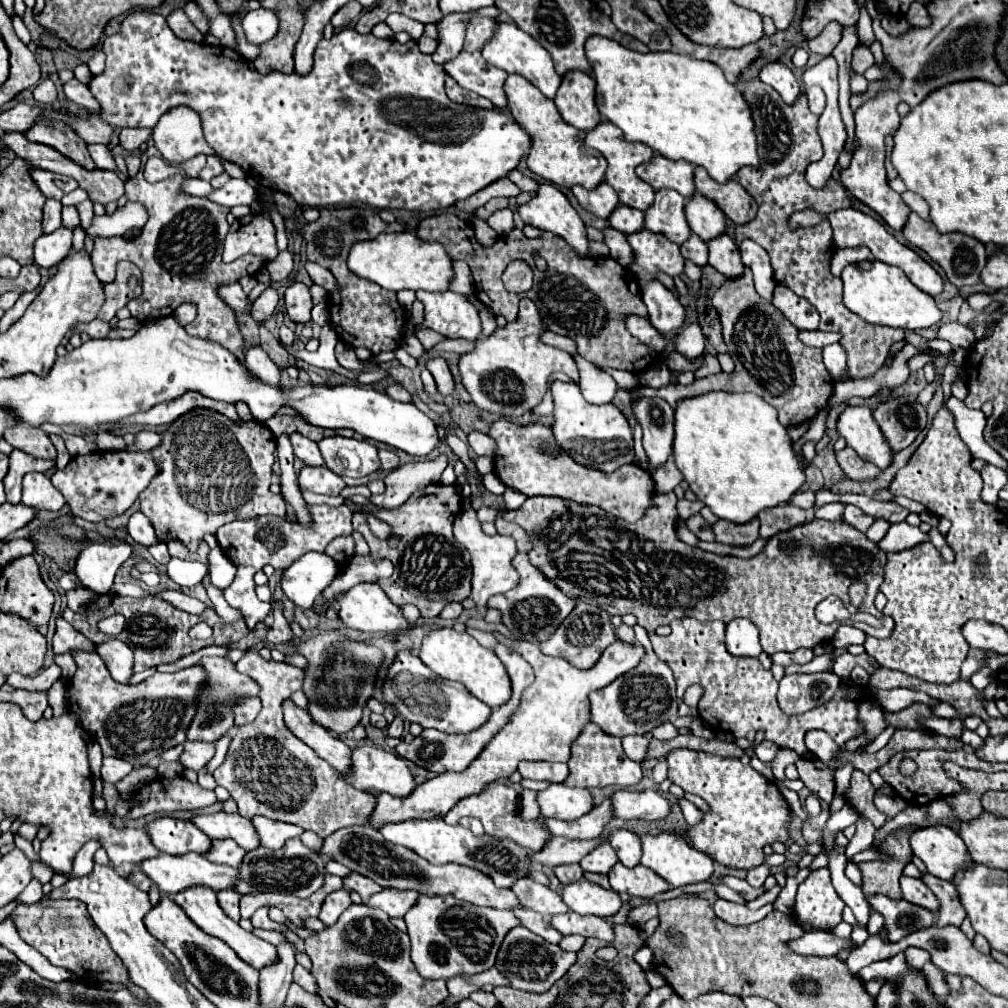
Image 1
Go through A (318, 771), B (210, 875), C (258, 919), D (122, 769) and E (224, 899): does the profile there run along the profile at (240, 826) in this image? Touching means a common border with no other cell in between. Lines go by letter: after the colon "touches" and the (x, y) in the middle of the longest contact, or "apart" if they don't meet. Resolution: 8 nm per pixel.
A: touches (244, 816)
B: apart
C: apart
D: apart
E: apart

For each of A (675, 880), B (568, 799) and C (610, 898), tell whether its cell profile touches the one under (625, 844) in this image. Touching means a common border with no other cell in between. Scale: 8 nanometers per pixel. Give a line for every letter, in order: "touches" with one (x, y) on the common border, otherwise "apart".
A: touches (641, 850)
B: apart
C: apart

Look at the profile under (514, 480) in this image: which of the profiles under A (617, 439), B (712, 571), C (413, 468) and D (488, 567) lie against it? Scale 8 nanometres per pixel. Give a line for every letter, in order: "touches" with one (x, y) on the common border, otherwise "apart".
A: touches (581, 463)
B: touches (597, 506)
C: apart
D: apart

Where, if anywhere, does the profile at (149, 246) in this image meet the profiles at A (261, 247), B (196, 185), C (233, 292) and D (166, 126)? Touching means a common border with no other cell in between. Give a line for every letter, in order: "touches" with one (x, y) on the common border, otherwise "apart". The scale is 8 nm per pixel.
A: touches (221, 252)
B: touches (189, 193)
C: touches (222, 299)
D: touches (193, 157)

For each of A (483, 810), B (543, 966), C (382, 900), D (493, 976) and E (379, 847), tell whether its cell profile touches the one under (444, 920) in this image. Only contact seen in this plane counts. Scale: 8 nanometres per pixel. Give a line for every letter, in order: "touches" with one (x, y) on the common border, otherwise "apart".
A: apart
B: touches (502, 942)
C: touches (412, 906)
D: touches (479, 973)
E: touches (466, 901)

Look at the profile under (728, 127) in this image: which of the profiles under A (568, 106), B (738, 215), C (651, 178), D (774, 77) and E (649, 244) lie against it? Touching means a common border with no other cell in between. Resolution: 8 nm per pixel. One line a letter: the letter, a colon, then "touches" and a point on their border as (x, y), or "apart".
A: touches (595, 96)
B: touches (712, 177)
C: touches (674, 160)
D: apart
E: apart

